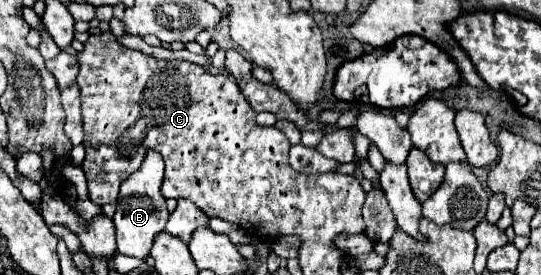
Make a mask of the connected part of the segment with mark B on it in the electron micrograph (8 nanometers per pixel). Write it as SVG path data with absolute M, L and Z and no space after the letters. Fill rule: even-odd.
M148 148L142 166L122 182L116 200L116 214L112 220L116 224L116 242L120 254L146 258L154 234L164 230L164 224L168 220L168 210L166 210L166 200L160 192L162 178L164 178L164 162L156 150Z

